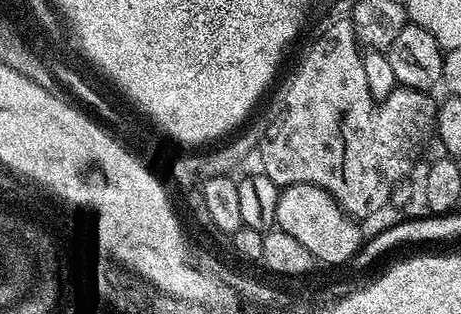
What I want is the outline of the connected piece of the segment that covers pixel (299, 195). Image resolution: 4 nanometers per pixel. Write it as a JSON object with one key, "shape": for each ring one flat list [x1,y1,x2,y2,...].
{"shape":[[290,185,283,188,278,197,275,226,294,237,320,263,347,264,362,244,361,224,340,208,333,195,318,185]]}

